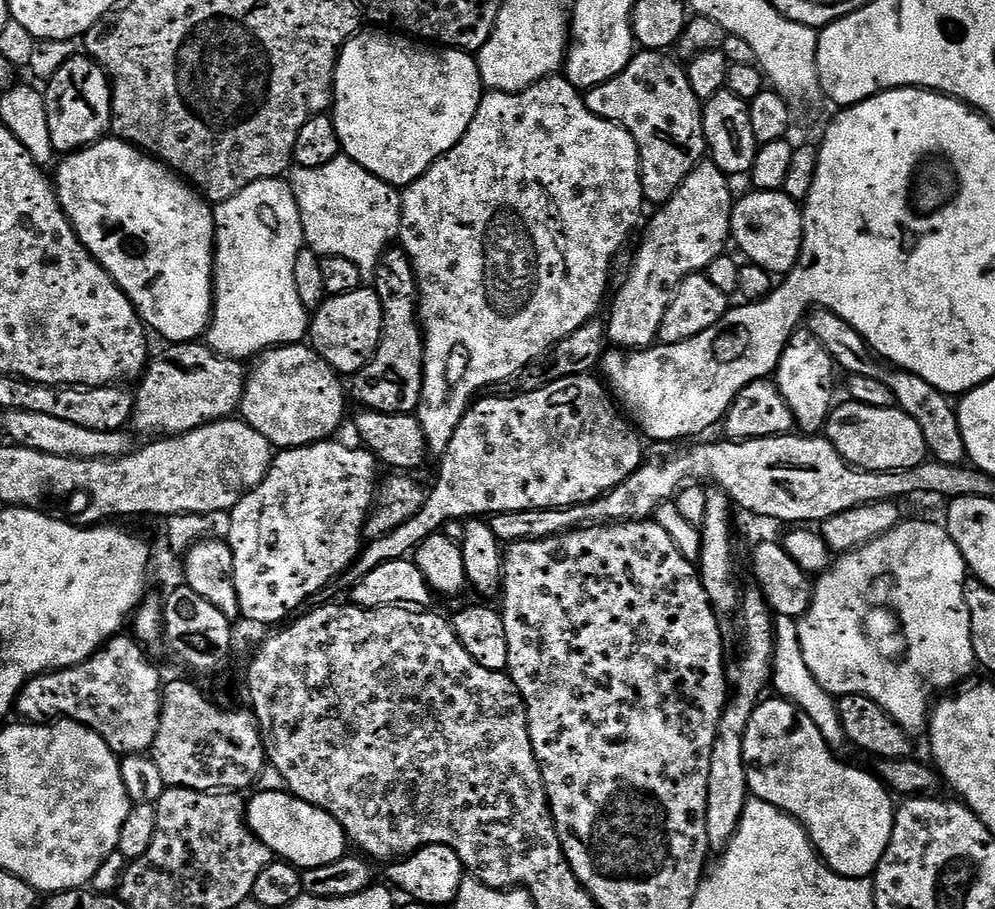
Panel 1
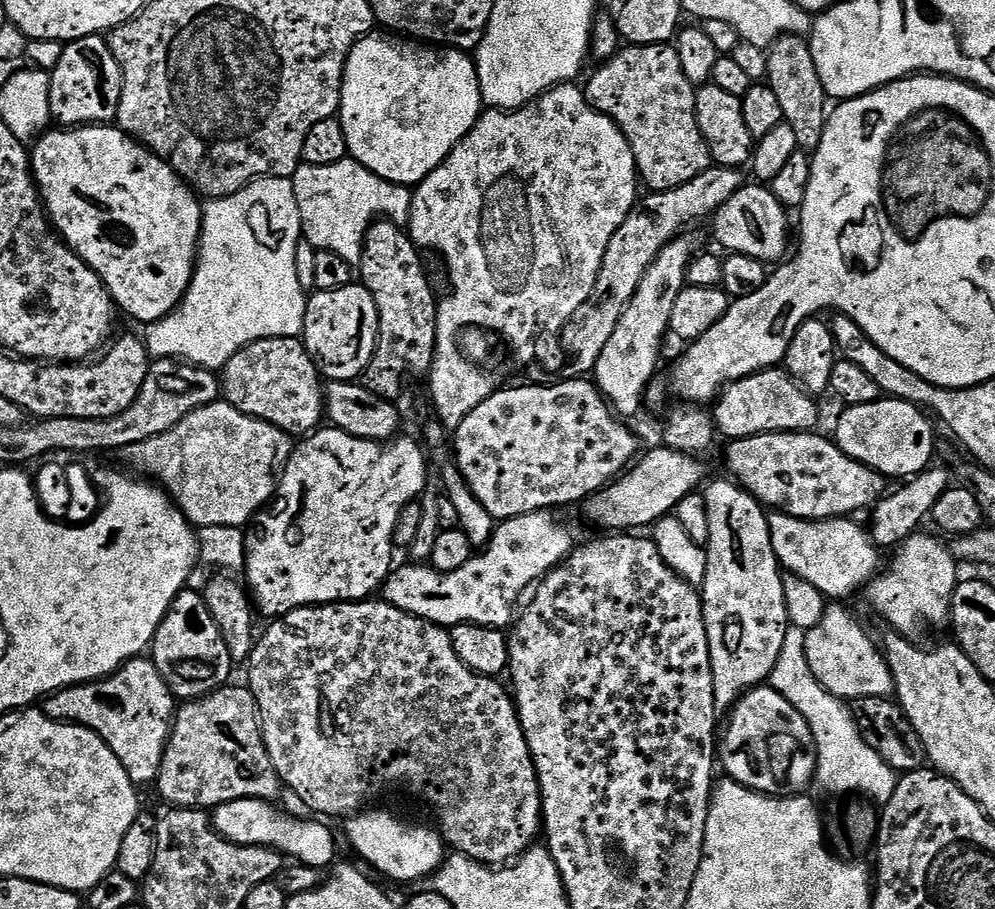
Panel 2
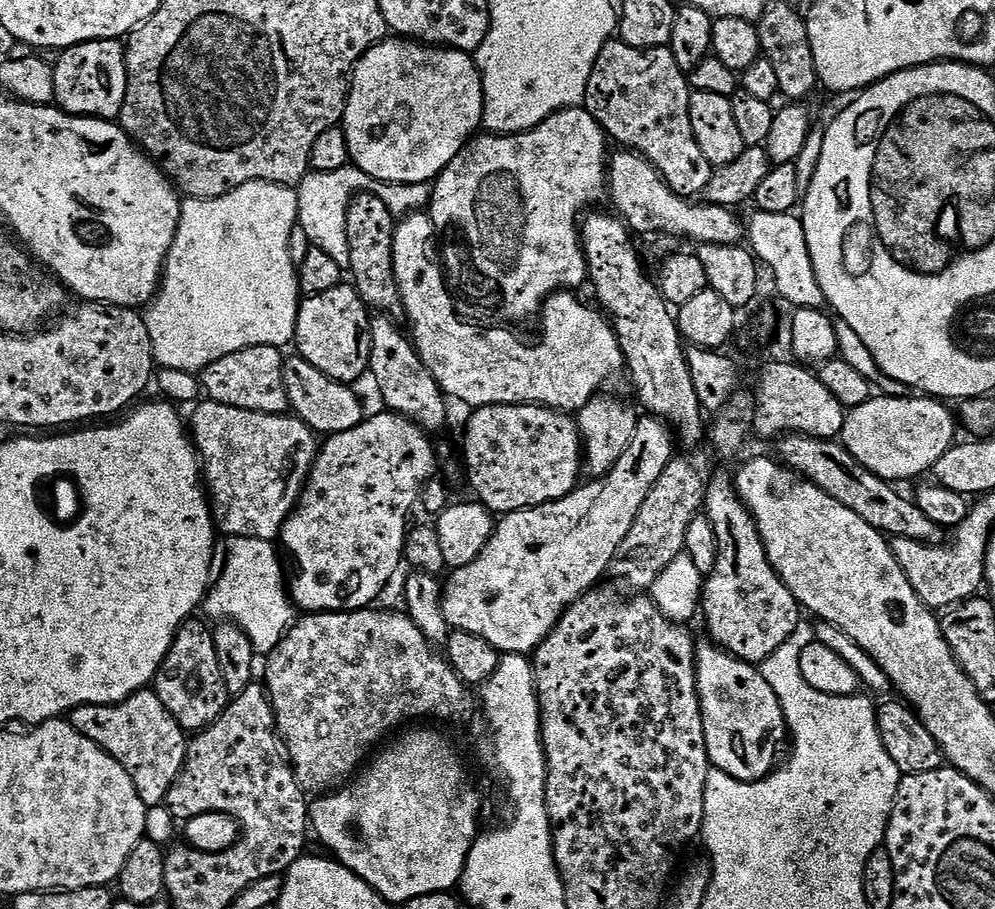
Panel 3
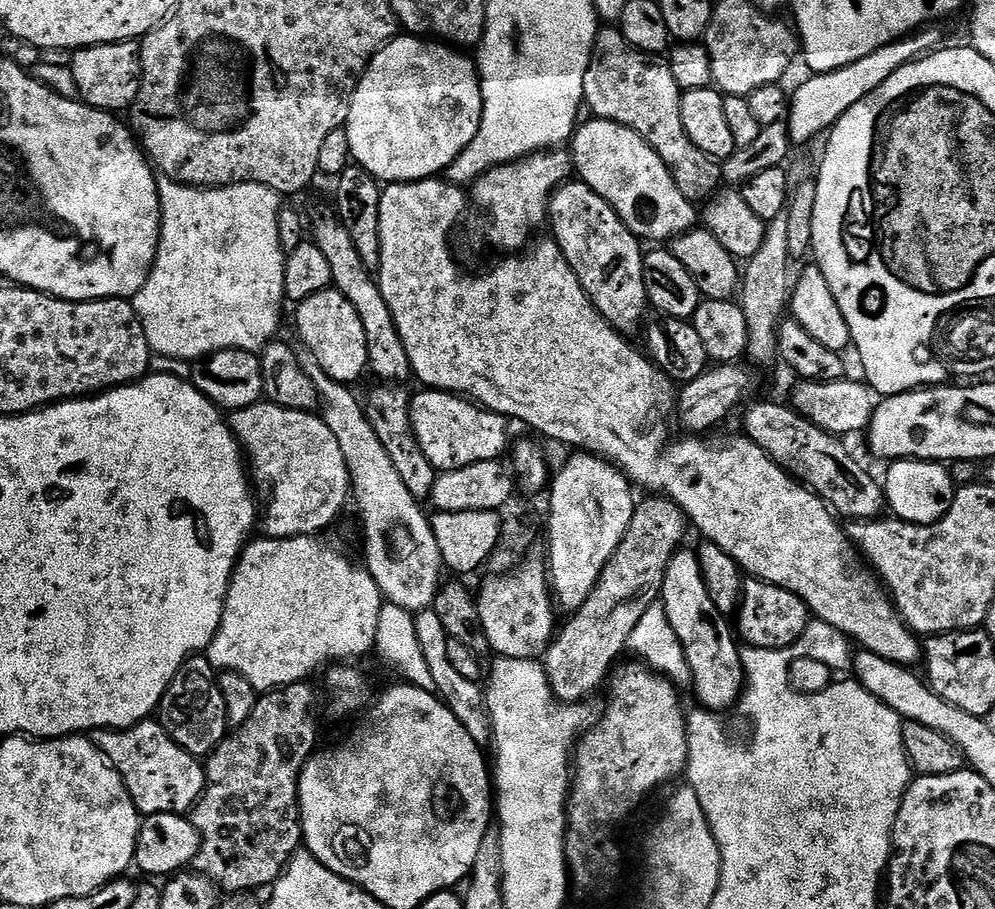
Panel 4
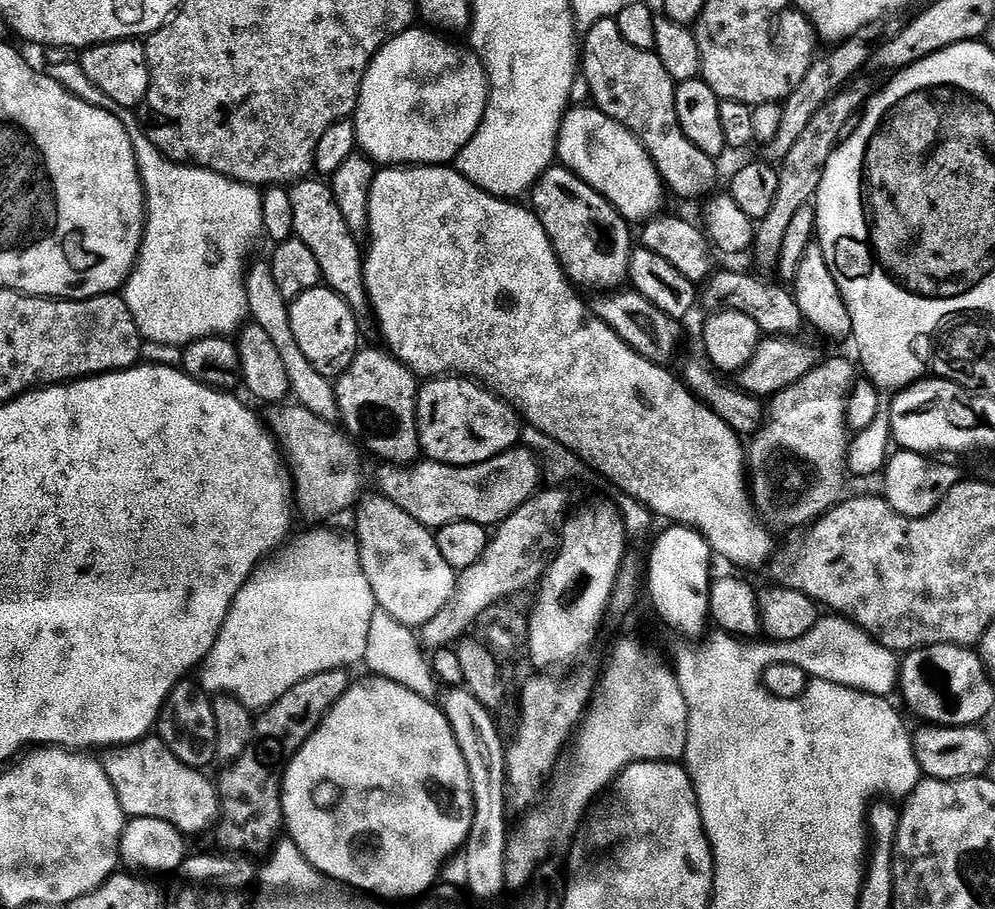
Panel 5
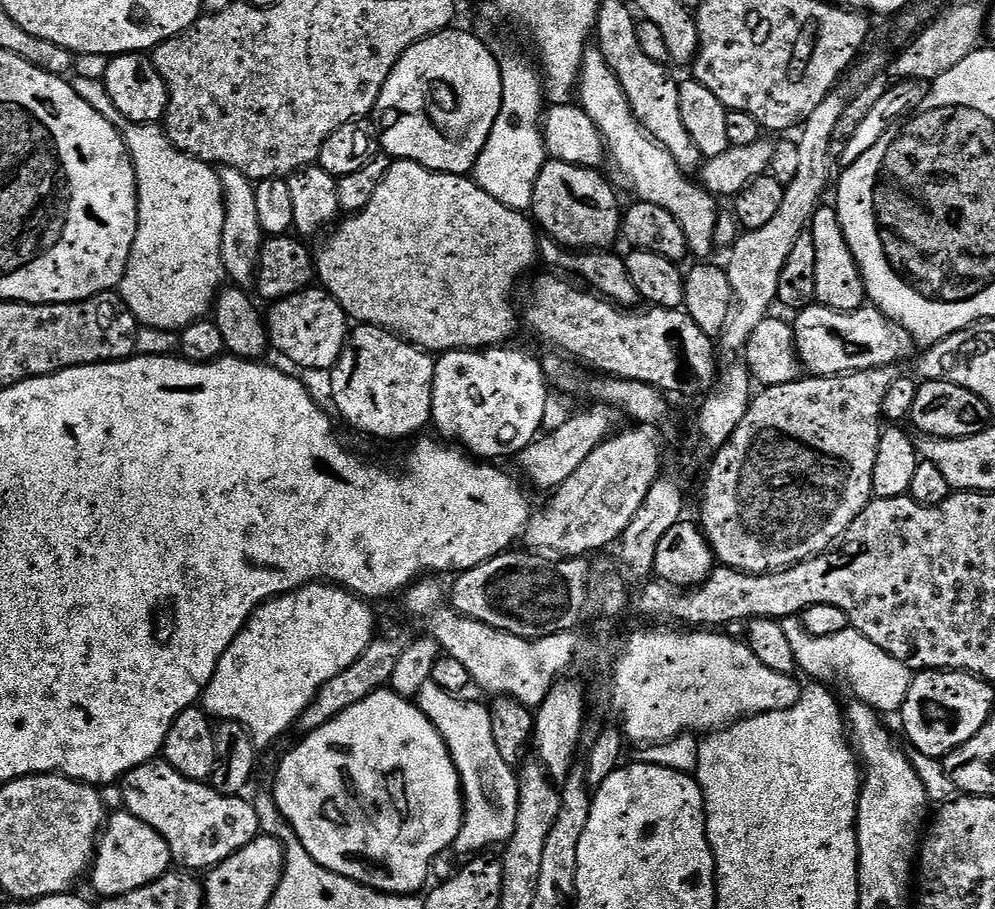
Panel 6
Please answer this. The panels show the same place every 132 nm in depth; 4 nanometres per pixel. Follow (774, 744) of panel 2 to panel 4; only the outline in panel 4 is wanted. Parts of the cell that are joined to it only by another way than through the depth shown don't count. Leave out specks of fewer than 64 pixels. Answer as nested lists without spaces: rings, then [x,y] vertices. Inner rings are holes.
[[[695,551],[675,552],[665,572],[659,599],[666,610],[666,618],[670,618],[670,626],[674,626],[674,634],[678,634],[678,642],[682,642],[692,675],[691,691],[696,692],[705,709],[717,714],[723,713],[723,708],[731,704],[733,707],[745,689],[744,667],[740,661],[741,645],[734,635],[733,625],[732,628],[728,625],[729,617],[720,612],[714,602],[710,602],[710,594],[702,578],[700,557]]]

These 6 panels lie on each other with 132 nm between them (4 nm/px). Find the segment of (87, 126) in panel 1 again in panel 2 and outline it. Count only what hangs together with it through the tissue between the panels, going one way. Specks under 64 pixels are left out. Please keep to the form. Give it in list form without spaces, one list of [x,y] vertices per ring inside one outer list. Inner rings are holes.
[[[103,35],[64,44],[64,53],[50,72],[51,119],[60,126],[108,126],[115,121],[122,98],[122,70]]]

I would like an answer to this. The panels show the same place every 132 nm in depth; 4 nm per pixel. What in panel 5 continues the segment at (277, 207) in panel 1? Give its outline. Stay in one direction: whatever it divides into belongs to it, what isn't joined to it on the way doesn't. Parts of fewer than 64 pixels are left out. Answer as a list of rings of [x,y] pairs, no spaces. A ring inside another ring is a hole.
[[[114,102],[108,112],[114,114],[114,118],[118,118],[118,122],[122,122],[130,134],[140,181],[144,184],[144,241],[140,256],[136,259],[136,269],[122,289],[124,301],[141,337],[150,343],[183,346],[207,336],[227,337],[235,333],[249,319],[244,286],[244,251],[248,243],[264,231],[261,189],[251,184],[240,184],[237,180],[219,176],[205,168],[167,160],[154,146],[154,142],[150,142],[141,121],[140,124],[136,121],[137,113],[133,109],[123,108]]]

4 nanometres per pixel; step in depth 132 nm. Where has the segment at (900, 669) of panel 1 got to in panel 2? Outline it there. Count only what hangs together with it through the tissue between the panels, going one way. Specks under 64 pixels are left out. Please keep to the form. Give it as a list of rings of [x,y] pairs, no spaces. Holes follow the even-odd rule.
[[[917,534],[904,541],[899,548],[895,549],[892,565],[885,567],[873,579],[872,583],[867,585],[868,600],[874,607],[880,608],[880,612],[889,620],[891,627],[899,632],[901,636],[909,638],[915,637],[915,632],[923,630],[927,624],[949,623],[952,614],[952,595],[958,583],[956,576],[956,567],[958,561],[949,552],[949,545],[940,540],[935,540],[932,536]],[[833,603],[825,610],[822,622],[807,629],[806,662],[810,662],[814,678],[818,678],[827,692],[845,702],[855,702],[863,696],[891,697],[894,692],[892,671],[888,668],[883,651],[844,607],[843,603]]]

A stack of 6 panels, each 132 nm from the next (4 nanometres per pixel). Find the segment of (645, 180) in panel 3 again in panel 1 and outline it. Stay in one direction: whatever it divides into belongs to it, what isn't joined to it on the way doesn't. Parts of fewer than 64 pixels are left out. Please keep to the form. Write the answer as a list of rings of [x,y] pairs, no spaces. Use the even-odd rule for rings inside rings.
[[[752,190],[749,193],[749,196],[744,196],[741,200],[739,197],[733,203],[731,243],[740,247],[739,255],[747,263],[762,266],[773,274],[787,274],[798,262],[804,241],[804,214],[801,205],[791,200],[782,190]]]

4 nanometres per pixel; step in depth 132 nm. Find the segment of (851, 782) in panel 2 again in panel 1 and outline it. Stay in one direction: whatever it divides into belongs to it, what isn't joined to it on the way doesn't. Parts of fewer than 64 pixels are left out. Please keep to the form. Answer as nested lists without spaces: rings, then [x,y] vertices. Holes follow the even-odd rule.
[[[776,616],[774,620],[774,643],[772,646],[772,679],[771,687],[776,688],[775,695],[795,704],[801,708],[818,726],[822,738],[830,746],[843,745],[845,743],[842,722],[838,718],[836,709],[837,697],[831,692],[827,692],[810,674],[810,666],[806,666],[806,658],[802,658],[802,646],[798,642],[797,621],[786,618],[785,616]]]

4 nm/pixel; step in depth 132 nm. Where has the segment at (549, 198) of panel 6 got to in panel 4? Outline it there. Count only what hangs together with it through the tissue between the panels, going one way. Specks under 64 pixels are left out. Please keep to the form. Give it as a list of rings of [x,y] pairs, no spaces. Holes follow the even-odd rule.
[[[565,182],[552,193],[548,215],[551,235],[602,318],[621,334],[638,331],[640,323],[642,328],[644,311],[650,308],[644,281],[646,252],[622,218],[590,186],[579,182]]]

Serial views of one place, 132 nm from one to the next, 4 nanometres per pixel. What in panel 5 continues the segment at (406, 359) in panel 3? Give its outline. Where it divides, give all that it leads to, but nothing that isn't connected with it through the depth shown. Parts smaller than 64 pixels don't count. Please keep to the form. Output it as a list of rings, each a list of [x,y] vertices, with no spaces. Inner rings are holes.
[[[305,178],[296,181],[291,185],[289,191],[290,203],[293,206],[294,212],[294,236],[295,239],[306,242],[307,248],[313,252],[315,260],[318,262],[318,270],[320,271],[320,279],[327,287],[335,290],[349,306],[352,311],[360,314],[363,313],[364,308],[369,307],[368,291],[364,285],[364,257],[365,253],[362,251],[362,244],[358,241],[357,233],[350,230],[350,226],[346,222],[346,218],[342,218],[342,210],[338,210],[338,202],[336,201],[336,193],[332,191],[331,187],[323,179]]]

